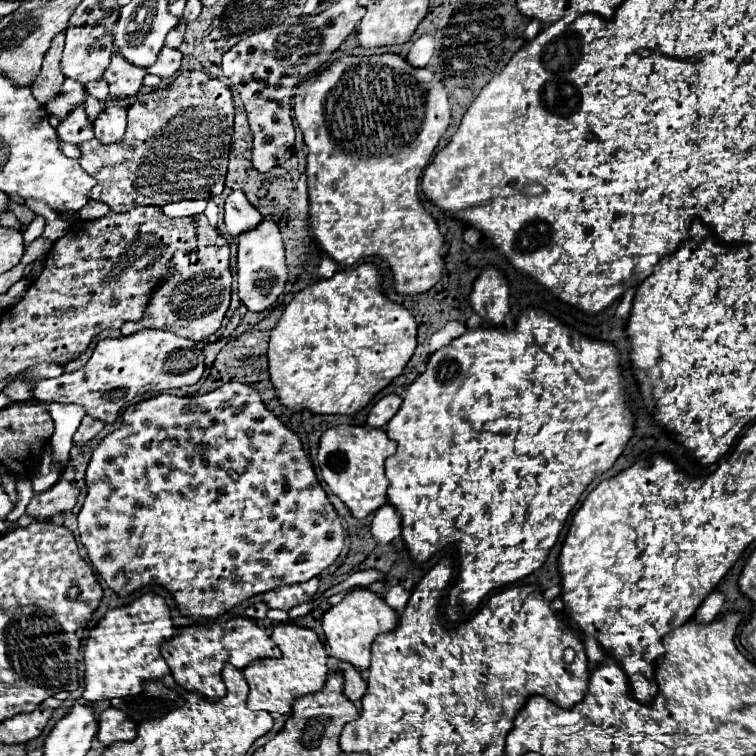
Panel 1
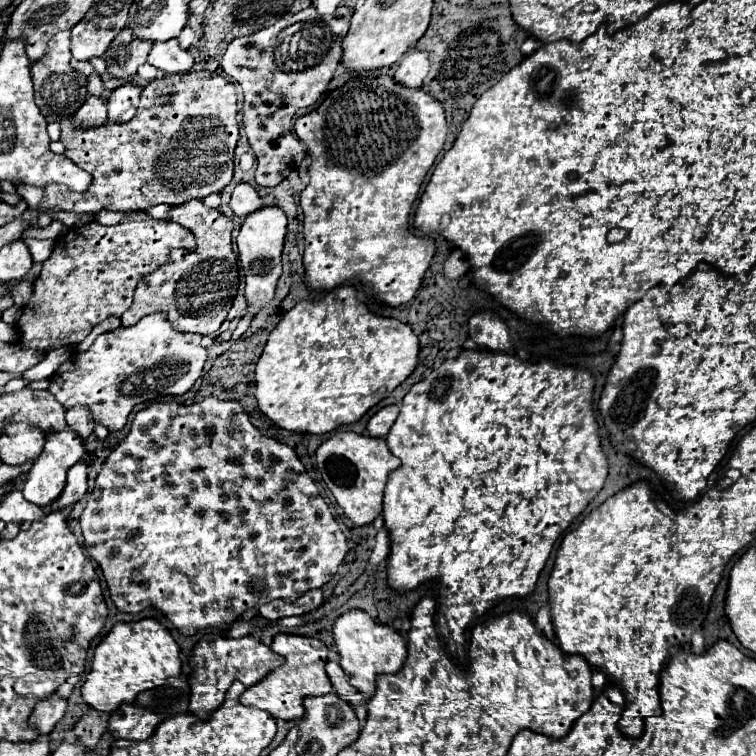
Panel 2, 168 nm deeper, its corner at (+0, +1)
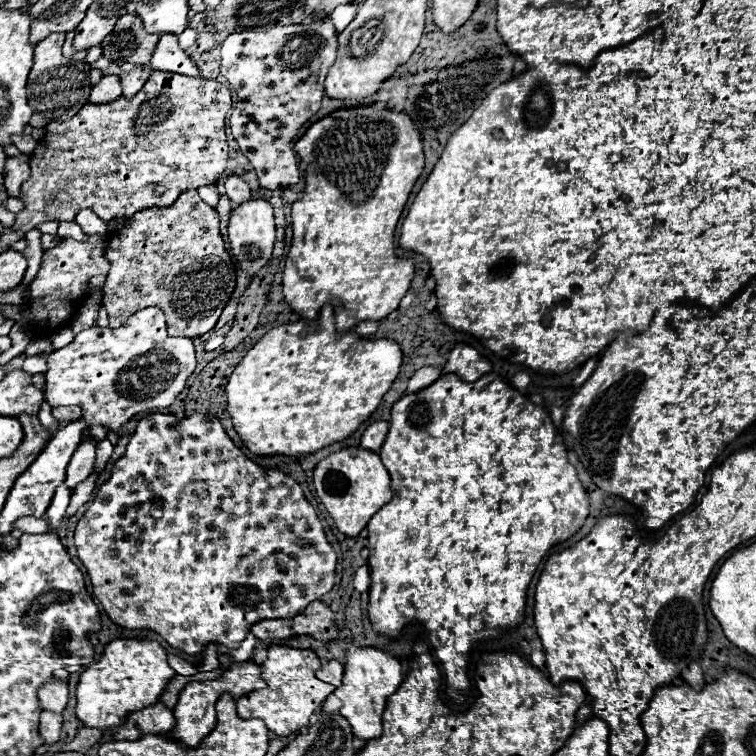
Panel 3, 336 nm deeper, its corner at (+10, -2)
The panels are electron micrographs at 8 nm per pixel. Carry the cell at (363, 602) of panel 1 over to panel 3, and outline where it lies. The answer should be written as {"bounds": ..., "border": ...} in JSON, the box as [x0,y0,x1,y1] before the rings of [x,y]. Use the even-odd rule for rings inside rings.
{"bounds":[334,644,402,740],"border":[[[348,644],[346,648],[346,674],[342,686],[334,692],[342,700],[340,714],[350,722],[354,736],[362,740],[374,740],[382,736],[382,712],[386,708],[386,700],[398,690],[402,676],[402,666],[388,652],[376,648],[356,648]]]}

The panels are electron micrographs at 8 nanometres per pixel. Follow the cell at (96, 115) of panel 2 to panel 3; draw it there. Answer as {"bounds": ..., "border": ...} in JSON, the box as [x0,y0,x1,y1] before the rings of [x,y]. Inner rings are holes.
{"bounds":[90,76,122,104],"border":[[[104,76],[92,90],[90,102],[92,104],[108,104],[122,96],[122,84],[120,76]]]}

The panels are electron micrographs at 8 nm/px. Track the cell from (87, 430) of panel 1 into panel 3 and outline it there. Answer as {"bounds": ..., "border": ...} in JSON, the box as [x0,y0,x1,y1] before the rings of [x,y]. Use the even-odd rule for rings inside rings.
{"bounds":[52,406,82,422],"border":[[[68,406],[68,408],[52,408],[52,416],[58,422],[72,422],[78,420],[82,416],[82,410],[78,410],[78,406]]]}

